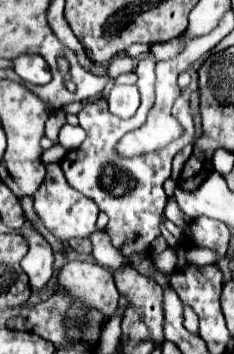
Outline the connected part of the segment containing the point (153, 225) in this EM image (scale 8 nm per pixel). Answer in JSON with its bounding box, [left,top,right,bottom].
[60,57,194,259]

